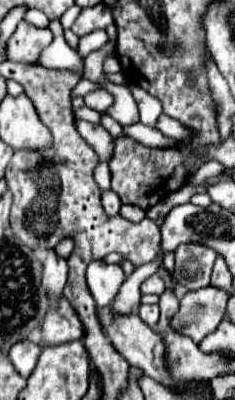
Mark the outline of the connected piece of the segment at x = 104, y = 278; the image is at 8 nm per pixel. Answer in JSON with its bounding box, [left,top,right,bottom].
[85,260,123,306]

